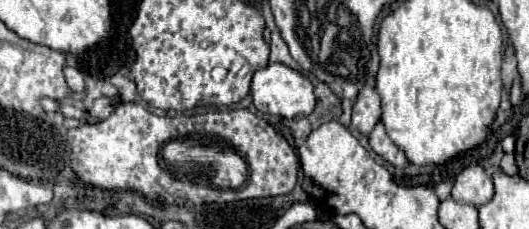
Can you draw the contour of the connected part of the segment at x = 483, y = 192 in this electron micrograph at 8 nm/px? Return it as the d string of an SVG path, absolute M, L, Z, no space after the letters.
M474 164L464 168L456 178L452 186L452 198L456 202L472 204L472 206L482 206L486 204L494 194L494 186L490 176L484 172L482 166Z

